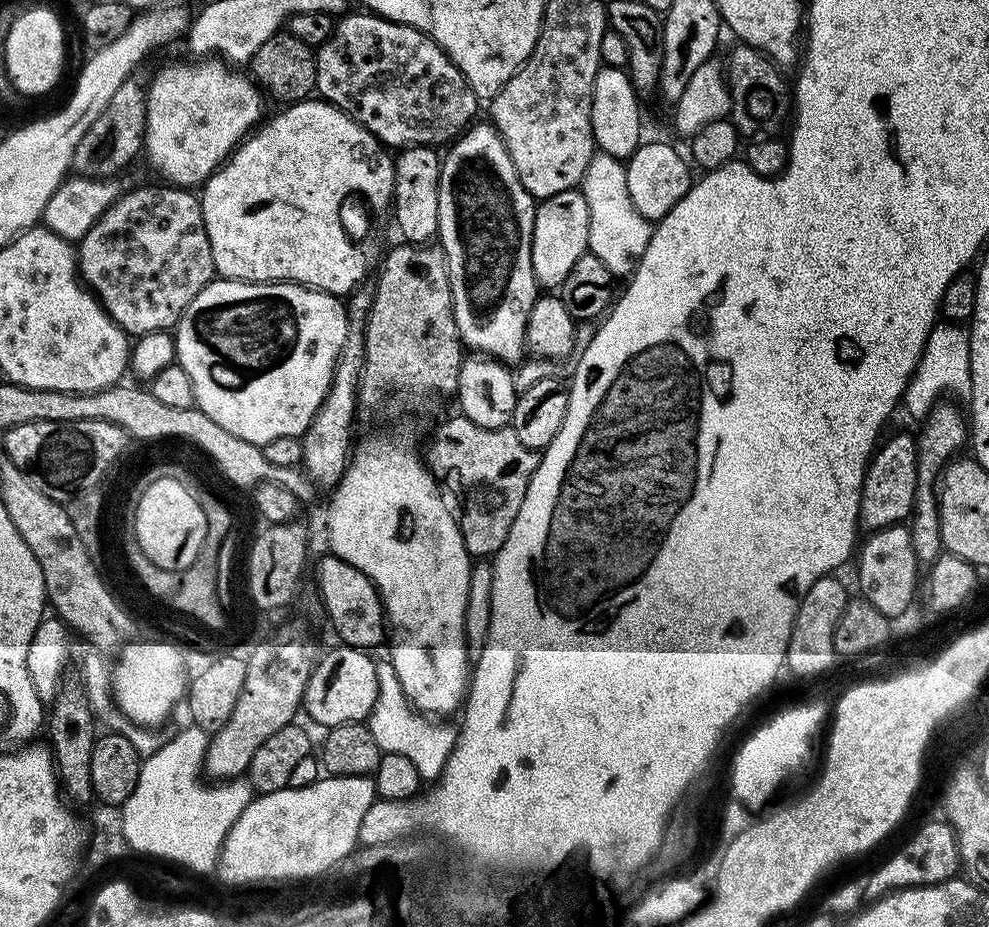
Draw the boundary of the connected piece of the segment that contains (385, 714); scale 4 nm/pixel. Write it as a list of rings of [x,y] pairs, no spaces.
[[[377,659],[376,673],[379,684],[378,700],[366,721],[374,742],[378,744],[381,753],[403,754],[409,758],[410,762],[418,767],[419,776],[423,781],[432,782],[439,779],[449,756],[456,748],[459,727],[455,723],[448,724],[449,721],[435,720],[425,713],[417,712],[402,690],[391,659]]]

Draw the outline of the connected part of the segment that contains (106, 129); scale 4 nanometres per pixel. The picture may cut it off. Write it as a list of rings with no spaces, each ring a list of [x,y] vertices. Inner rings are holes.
[[[129,76],[123,80],[110,98],[110,102],[107,103],[106,110],[94,120],[90,130],[82,136],[82,142],[75,147],[74,158],[72,159],[72,168],[75,173],[93,178],[112,178],[115,177],[116,172],[132,163],[138,154],[141,155],[144,148],[143,138],[146,128],[146,96],[143,85],[140,86],[135,78]],[[108,136],[114,143],[114,148],[98,160],[96,159],[97,142],[106,139]]]

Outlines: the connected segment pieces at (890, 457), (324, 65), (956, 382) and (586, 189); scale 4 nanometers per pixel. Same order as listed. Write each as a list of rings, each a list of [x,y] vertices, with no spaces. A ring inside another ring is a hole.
[[[900,432],[892,436],[873,452],[864,472],[864,485],[860,491],[860,524],[868,530],[895,528],[911,517],[916,506],[918,491],[918,440],[915,435]]]
[[[356,10],[335,21],[328,41],[315,49],[315,91],[336,108],[341,108],[354,122],[374,134],[381,145],[395,150],[417,145],[439,146],[455,141],[473,123],[478,101],[466,78],[435,42],[418,29]]]
[[[951,322],[937,323],[926,338],[922,358],[904,391],[902,408],[905,408],[917,422],[923,421],[928,413],[945,399],[947,392],[967,397],[972,390],[970,374],[969,329]]]
[[[605,152],[595,153],[580,183],[580,191],[586,198],[588,214],[588,247],[596,256],[610,257],[622,252],[625,260],[633,263],[645,252],[652,237],[653,223],[642,218],[630,200],[626,186],[625,165]]]

